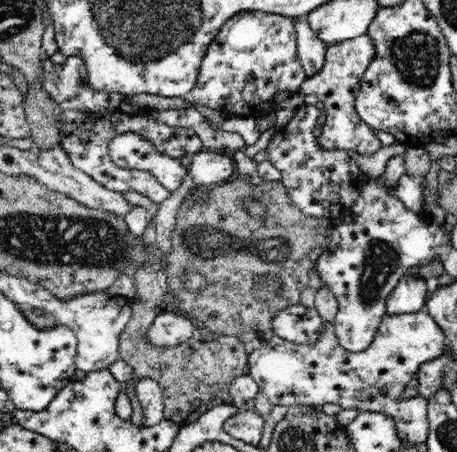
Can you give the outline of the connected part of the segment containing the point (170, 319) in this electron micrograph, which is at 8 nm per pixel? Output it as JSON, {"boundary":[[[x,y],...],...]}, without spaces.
{"boundary":[[[171,310],[156,311],[146,338],[154,348],[177,347],[191,339],[198,328],[199,324],[185,314],[178,316]]]}

